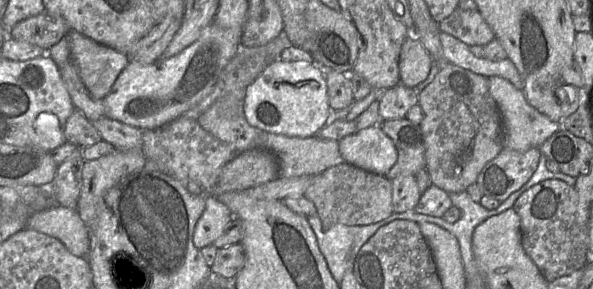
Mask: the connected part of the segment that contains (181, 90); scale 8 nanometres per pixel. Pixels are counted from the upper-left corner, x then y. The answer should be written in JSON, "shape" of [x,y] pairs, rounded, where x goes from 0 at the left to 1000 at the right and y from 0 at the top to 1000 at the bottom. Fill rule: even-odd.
{"shape":[[[354,80],[342,97],[329,145],[292,197],[270,201],[250,225],[219,208],[197,266],[182,329],[172,346],[177,370],[177,405],[234,450],[258,450],[309,401],[358,318],[373,246],[403,176],[408,114],[406,93],[374,97]]]}

